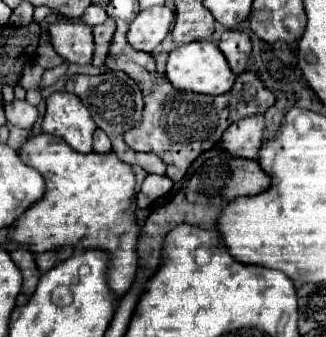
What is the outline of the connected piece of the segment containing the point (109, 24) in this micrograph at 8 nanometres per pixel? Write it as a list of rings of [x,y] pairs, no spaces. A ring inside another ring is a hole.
[[[107,19],[105,23],[93,27],[95,53],[93,53],[93,61],[91,61],[91,65],[95,65],[95,67],[103,67],[105,57],[107,57],[107,51],[109,51],[109,45],[111,45],[111,39],[113,39],[113,33],[115,33],[115,21],[113,21],[113,19]]]

